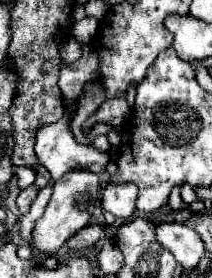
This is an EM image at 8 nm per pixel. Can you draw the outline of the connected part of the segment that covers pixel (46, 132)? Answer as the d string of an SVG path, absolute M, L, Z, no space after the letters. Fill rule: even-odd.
M65 115L61 121L57 123L51 123L51 125L45 125L43 129L37 131L37 143L35 143L35 155L37 155L37 161L39 165L43 165L53 181L59 181L65 173L69 171L75 171L75 169L83 169L83 171L93 171L105 179L108 180L110 175L108 174L106 167L110 161L107 152L97 151L93 147L85 147L85 145L79 145L69 129L69 115Z

